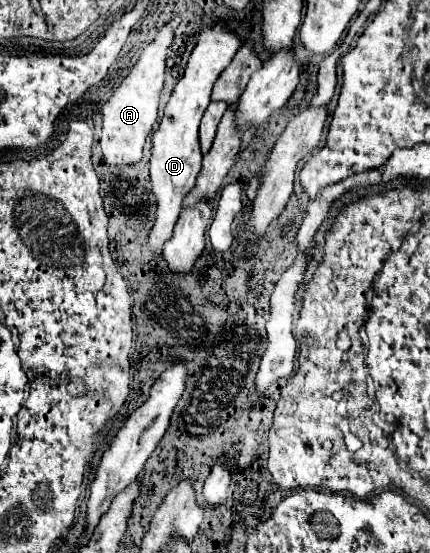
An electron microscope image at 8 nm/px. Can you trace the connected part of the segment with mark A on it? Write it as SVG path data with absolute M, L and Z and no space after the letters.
M174 17L170 23L162 25L154 37L154 41L142 51L138 63L132 67L128 77L120 83L114 95L102 107L102 151L104 161L114 167L126 167L138 163L142 159L142 147L158 119L158 99L164 85L164 69L166 69L166 53L172 45L174 31L180 25L180 17Z

